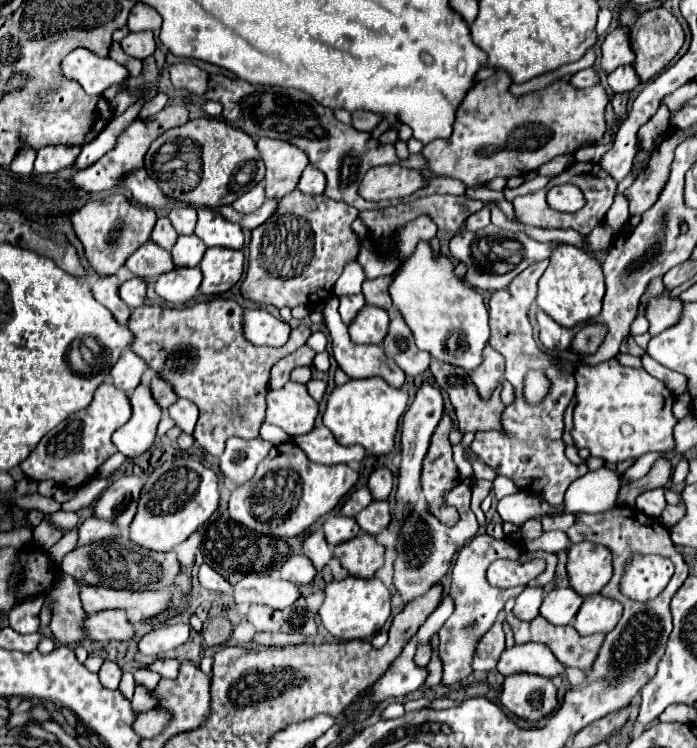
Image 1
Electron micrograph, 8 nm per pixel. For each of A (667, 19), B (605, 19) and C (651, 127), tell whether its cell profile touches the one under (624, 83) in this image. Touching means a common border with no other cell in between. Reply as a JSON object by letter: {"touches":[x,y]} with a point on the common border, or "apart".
{"A":{"touches":[636,73]},"B":"apart","C":"apart"}

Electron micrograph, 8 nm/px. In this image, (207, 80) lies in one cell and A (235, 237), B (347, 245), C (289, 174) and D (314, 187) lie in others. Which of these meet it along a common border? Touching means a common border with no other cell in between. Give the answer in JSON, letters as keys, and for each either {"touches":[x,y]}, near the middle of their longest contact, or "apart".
{"A":"apart","B":{"touches":[341,201]},"C":{"touches":[287,142]},"D":{"touches":[323,174]}}

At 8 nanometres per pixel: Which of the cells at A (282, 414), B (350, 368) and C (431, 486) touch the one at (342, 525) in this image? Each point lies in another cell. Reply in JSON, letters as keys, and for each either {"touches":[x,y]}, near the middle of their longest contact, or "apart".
{"A":"apart","B":"apart","C":"apart"}

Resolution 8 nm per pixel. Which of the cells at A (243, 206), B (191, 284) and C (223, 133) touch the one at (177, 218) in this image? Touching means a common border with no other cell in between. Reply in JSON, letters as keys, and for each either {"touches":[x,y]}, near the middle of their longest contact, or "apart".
{"A":"apart","B":"apart","C":{"touches":[187,205]}}

